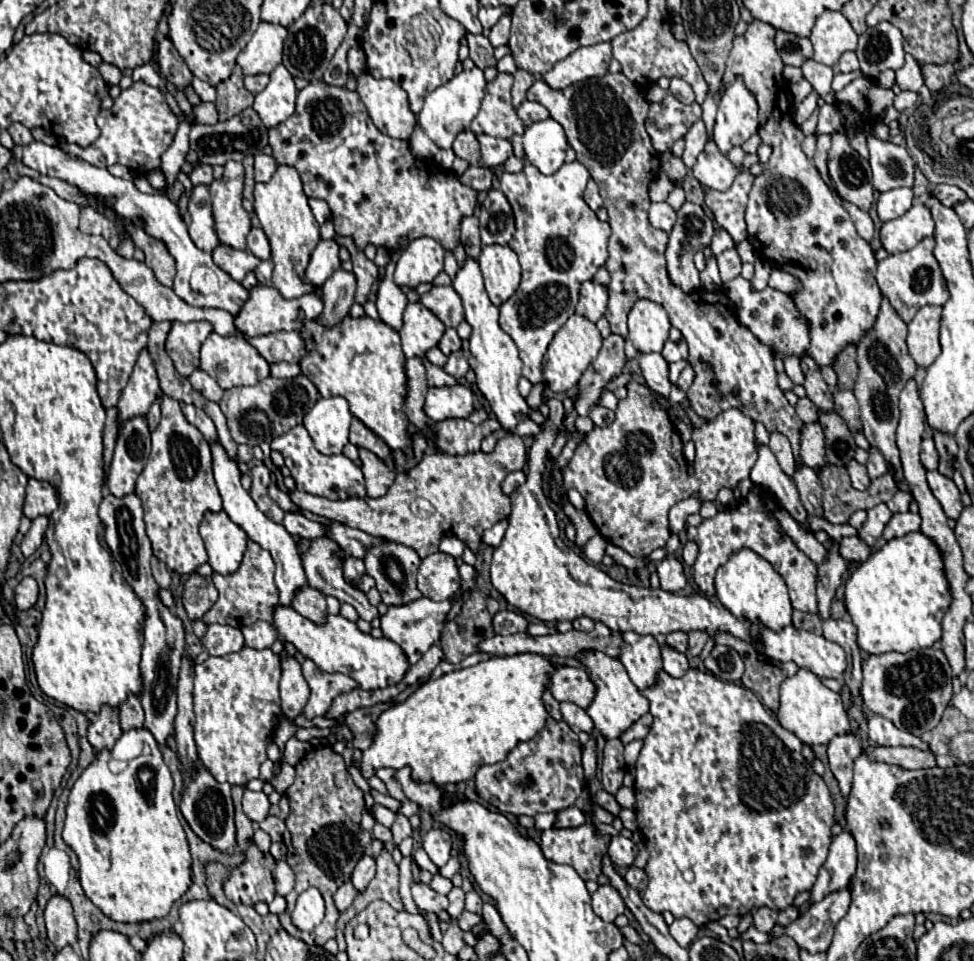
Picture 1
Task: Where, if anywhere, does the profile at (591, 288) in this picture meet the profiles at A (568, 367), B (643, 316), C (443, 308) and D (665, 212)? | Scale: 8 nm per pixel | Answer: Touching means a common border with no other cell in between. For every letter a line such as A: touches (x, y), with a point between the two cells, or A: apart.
A: touches (585, 317)
B: apart
C: apart
D: apart

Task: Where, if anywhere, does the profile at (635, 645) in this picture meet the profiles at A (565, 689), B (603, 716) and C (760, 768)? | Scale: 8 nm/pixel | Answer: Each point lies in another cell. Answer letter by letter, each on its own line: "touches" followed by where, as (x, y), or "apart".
A: apart
B: touches (628, 675)
C: touches (654, 681)

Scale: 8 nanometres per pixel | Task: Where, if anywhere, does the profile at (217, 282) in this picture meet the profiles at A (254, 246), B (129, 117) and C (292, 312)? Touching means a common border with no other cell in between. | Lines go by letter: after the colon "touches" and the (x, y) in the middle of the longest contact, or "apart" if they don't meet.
A: apart
B: touches (81, 158)
C: touches (243, 302)

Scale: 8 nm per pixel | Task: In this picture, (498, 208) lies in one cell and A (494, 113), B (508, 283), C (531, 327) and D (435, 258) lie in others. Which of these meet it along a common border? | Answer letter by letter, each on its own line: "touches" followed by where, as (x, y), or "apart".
A: apart
B: touches (495, 243)
C: touches (512, 212)
D: apart

